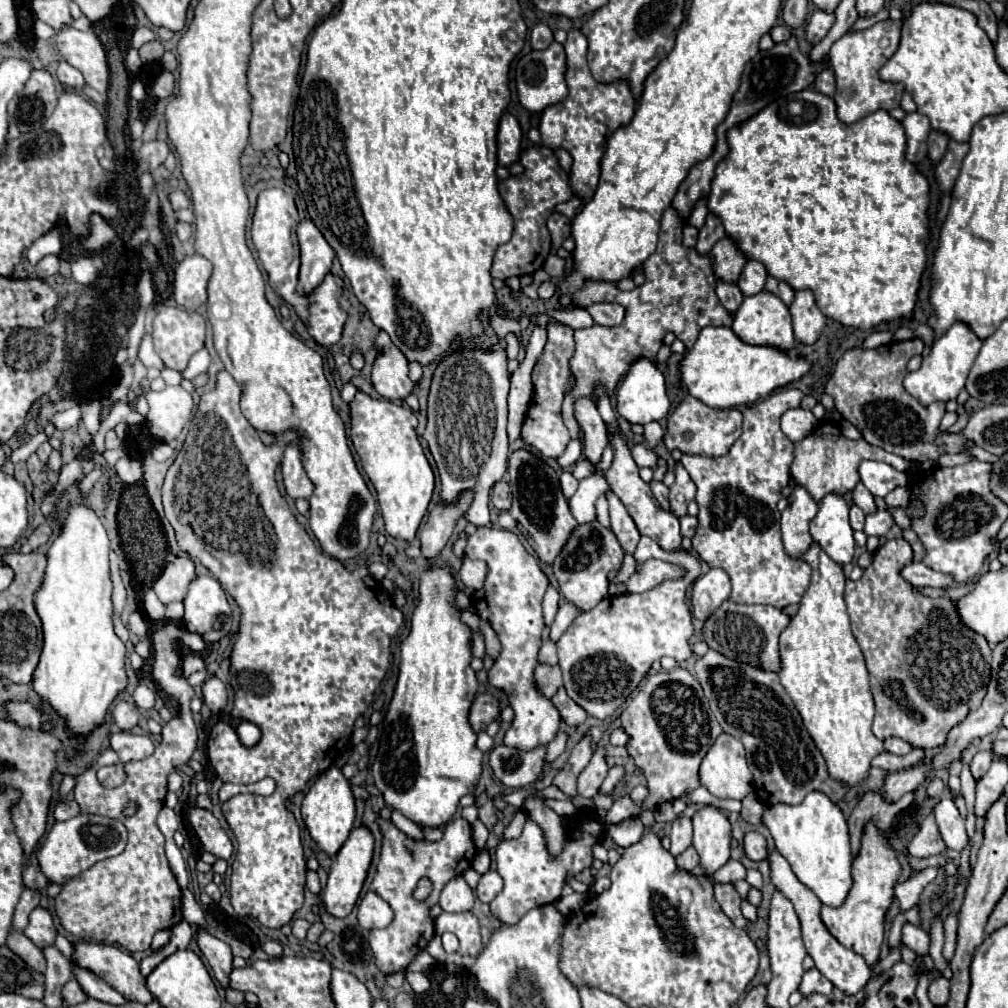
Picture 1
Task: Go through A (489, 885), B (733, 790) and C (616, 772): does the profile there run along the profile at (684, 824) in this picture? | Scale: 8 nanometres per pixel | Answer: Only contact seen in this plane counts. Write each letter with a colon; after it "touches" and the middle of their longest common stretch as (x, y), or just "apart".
A: apart
B: apart
C: apart

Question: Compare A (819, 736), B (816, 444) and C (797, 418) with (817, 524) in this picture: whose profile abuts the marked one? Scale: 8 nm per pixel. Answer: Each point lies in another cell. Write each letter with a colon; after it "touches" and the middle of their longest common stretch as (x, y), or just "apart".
A: touches (828, 554)
B: touches (830, 492)
C: apart

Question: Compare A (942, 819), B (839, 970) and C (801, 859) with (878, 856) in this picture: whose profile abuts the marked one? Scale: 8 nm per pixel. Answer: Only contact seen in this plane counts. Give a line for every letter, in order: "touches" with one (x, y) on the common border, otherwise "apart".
A: apart
B: touches (840, 942)
C: touches (848, 890)

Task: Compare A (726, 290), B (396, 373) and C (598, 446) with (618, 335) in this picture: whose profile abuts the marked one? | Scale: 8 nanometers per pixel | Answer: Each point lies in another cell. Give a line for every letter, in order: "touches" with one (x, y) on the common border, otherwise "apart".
A: touches (719, 299)
B: apart
C: touches (576, 420)

